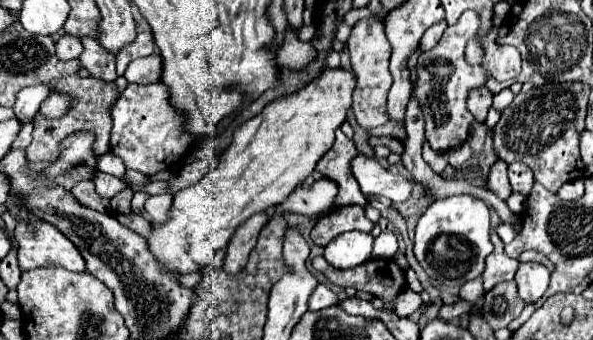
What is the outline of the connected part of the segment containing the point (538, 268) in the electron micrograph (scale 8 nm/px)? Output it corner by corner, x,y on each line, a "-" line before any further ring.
519,263
515,283
525,303
535,303
549,287
549,269
541,263

